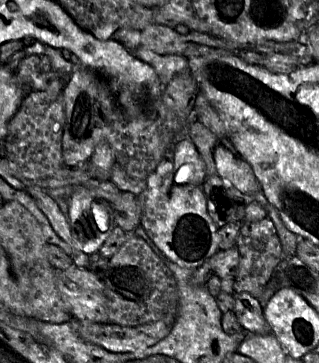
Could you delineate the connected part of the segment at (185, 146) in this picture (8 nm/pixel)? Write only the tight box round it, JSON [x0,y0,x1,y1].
[172,137,207,185]

